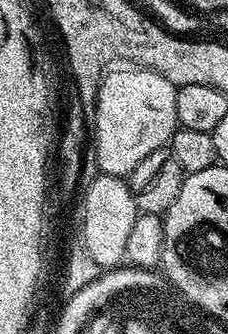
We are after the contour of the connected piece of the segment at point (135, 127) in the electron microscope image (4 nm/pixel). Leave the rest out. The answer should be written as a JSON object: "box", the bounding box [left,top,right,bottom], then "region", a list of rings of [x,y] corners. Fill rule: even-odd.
{"box":[93,68,180,178],"region":[[[115,68],[115,70],[104,73],[99,83],[99,93],[96,96],[93,114],[95,114],[95,147],[93,153],[96,156],[100,171],[112,174],[118,178],[129,176],[149,152],[157,152],[164,149],[170,143],[176,130],[180,129],[177,120],[177,87],[165,76],[161,76],[156,70],[146,68]]]}

